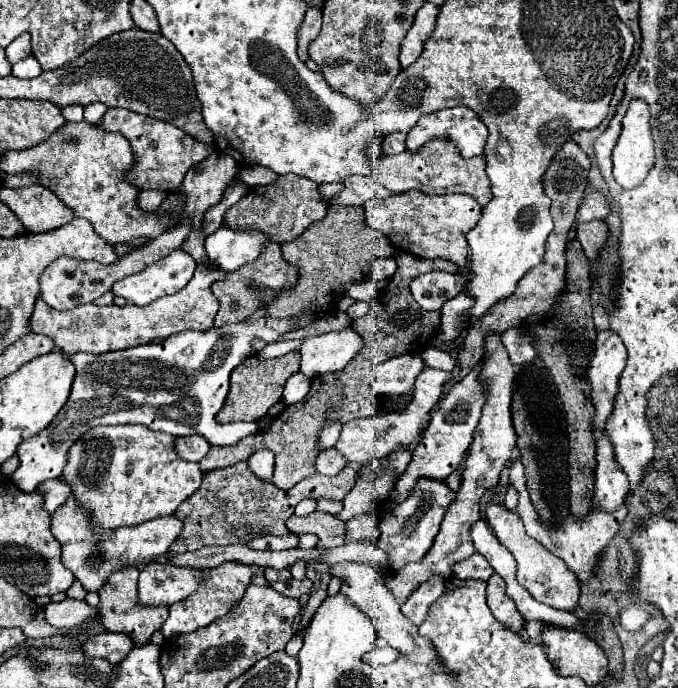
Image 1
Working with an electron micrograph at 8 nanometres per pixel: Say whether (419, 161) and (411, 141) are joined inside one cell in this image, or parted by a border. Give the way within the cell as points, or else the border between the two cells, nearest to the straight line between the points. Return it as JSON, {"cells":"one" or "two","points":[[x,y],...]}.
{"cells":"two","points":[[407,149],[411,153],[417,152],[429,139],[442,137],[451,140],[457,146],[461,159],[478,157],[484,153]]}

